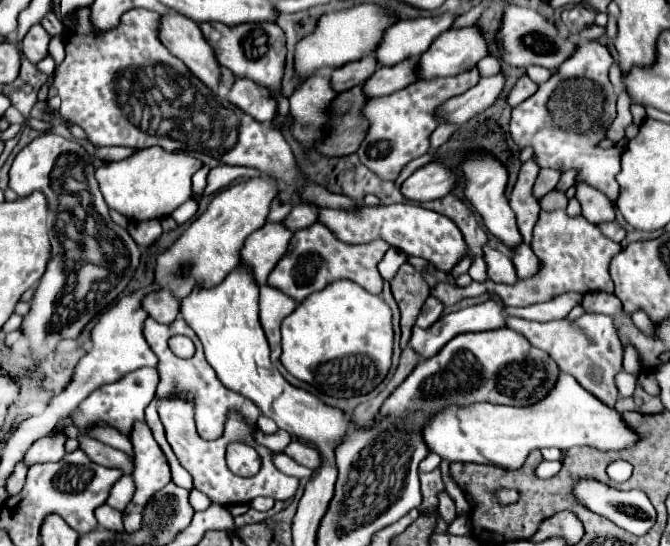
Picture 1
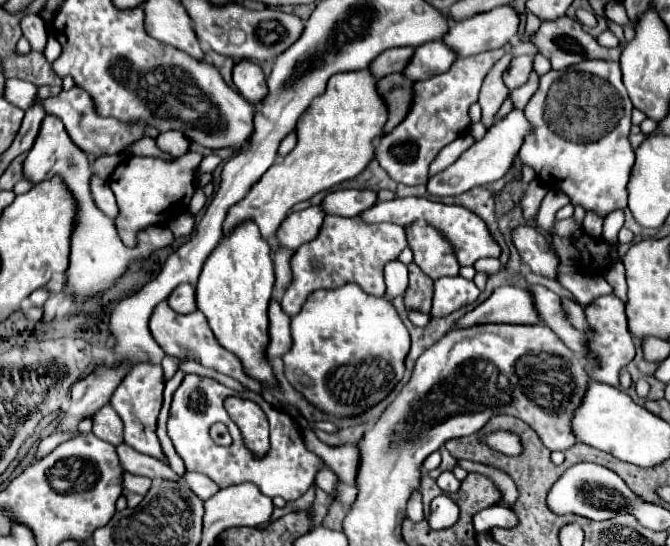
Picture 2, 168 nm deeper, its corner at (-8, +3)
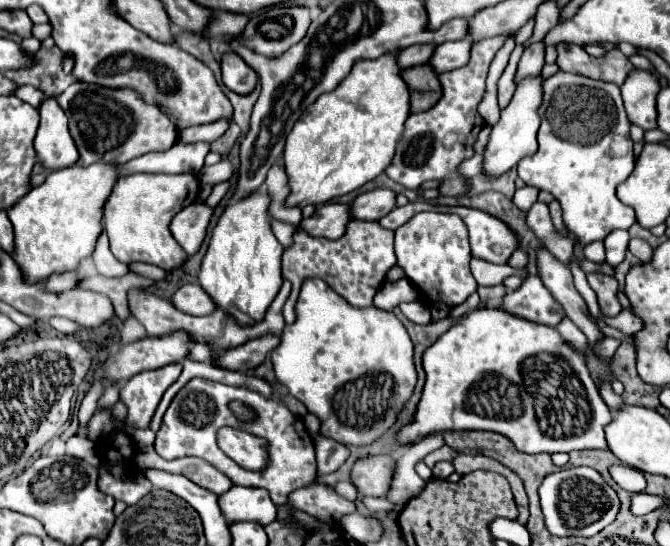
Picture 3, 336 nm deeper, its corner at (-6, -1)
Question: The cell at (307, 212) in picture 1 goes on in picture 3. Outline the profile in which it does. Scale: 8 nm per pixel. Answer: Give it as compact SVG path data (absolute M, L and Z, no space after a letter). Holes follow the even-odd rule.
M376 188L360 194L352 204L352 216L356 220L380 220L396 206L396 192L388 188Z

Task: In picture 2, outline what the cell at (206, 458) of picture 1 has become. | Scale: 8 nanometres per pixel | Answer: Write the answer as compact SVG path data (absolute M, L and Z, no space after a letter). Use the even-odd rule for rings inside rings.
M186 374L180 388L174 392L172 406L170 406L170 418L168 418L168 436L174 442L176 452L184 460L186 470L202 472L202 474L210 476L210 480L214 480L220 488L228 488L232 484L242 484L242 482L252 482L268 498L282 496L284 500L298 500L314 484L316 472L324 466L316 454L306 450L306 446L302 442L302 432L300 432L296 420L290 418L290 414L286 414L284 410L272 408L262 396L258 396L254 392L236 392L232 388L222 386L220 382L216 382L212 378L204 378L204 376L196 376L196 374ZM228 396L252 400L266 412L268 422L270 422L270 452L264 458L256 458L244 448L240 430L230 420L228 412L224 408L224 400ZM214 422L224 422L228 426L228 430L234 438L234 442L230 446L218 446L208 436L208 428Z

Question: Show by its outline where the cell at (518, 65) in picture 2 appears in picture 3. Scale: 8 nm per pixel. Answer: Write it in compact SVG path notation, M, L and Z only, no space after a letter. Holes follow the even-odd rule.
M536 42L536 44L530 44L522 58L520 58L520 64L518 64L518 70L516 70L516 78L514 82L520 82L524 76L536 76L542 72L542 66L544 66L544 50L546 50L546 44L544 42Z

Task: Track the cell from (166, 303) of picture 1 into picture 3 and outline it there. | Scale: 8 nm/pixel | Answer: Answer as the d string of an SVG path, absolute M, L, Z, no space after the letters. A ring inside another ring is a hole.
M186 284L182 286L174 296L172 304L192 316L206 316L216 310L216 304L212 304L212 298L200 288L200 284Z

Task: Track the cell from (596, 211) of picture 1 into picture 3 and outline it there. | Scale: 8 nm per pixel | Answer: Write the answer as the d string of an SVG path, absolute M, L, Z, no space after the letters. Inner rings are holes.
M614 230L606 236L604 240L604 246L606 246L606 262L610 266L618 266L624 256L626 256L626 250L628 250L628 232L626 230Z

